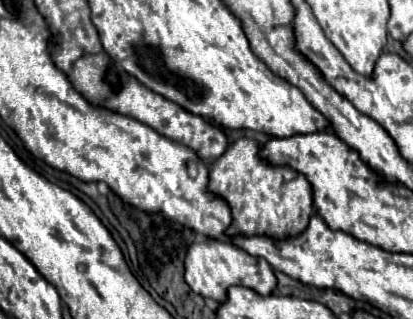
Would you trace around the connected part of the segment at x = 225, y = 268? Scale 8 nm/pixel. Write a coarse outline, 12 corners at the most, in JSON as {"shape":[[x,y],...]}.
{"shape":[[193,242],[185,282],[225,300],[229,286],[269,296],[273,268],[229,242]]}

